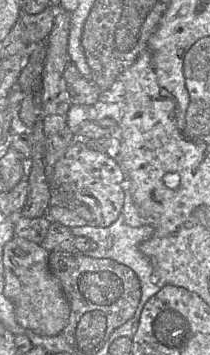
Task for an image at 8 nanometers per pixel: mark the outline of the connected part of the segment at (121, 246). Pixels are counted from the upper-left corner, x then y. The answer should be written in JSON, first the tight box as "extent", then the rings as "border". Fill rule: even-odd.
{"extent":[71,213,163,308],"border":[[[121,213],[118,218],[108,227],[99,227],[93,223],[89,223],[81,227],[73,227],[71,228],[71,231],[75,237],[87,237],[94,242],[94,249],[81,252],[84,255],[95,258],[113,259],[120,264],[128,266],[134,271],[139,279],[141,287],[141,297],[137,308],[143,308],[149,298],[155,295],[163,286],[156,285],[151,281],[153,266],[150,259],[139,250],[139,244],[153,236],[155,231],[153,225],[144,224],[139,227],[131,227],[125,223],[123,213]]]}

